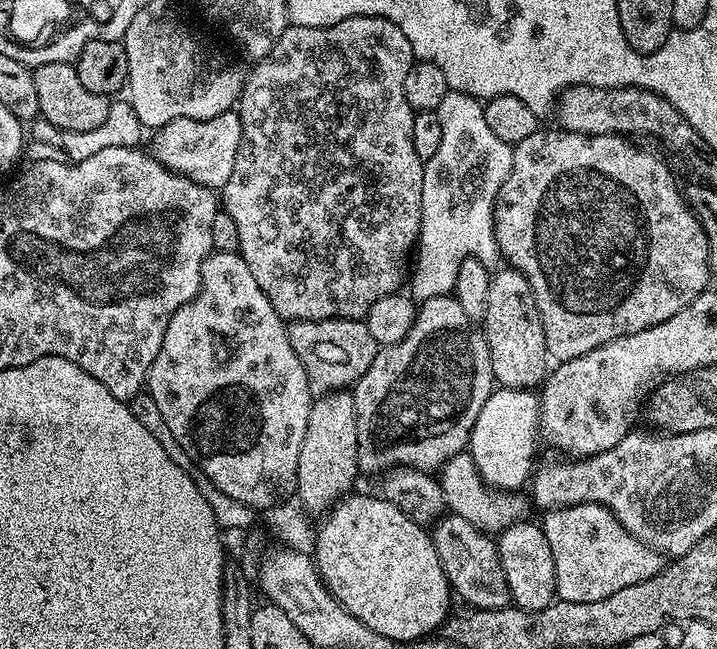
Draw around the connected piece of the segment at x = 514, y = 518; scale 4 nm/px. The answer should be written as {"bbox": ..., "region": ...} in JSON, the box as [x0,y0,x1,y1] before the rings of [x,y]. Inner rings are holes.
{"bbox":[438,450,529,534],"region":[[[467,450],[450,457],[439,469],[438,479],[447,511],[451,515],[466,518],[466,522],[470,522],[475,528],[480,528],[489,534],[499,534],[511,524],[517,524],[519,520],[529,515],[529,497],[520,490],[505,490],[487,484],[480,477],[478,466],[471,452]]]}

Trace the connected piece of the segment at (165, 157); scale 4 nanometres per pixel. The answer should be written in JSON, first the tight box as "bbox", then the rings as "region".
{"bbox":[150,110,244,190],"region":[[[232,110],[205,120],[174,118],[163,124],[161,128],[155,129],[151,136],[150,155],[153,159],[171,172],[177,172],[180,176],[194,181],[195,184],[213,190],[223,189],[228,183],[238,158],[240,144],[244,140],[240,117]]]}

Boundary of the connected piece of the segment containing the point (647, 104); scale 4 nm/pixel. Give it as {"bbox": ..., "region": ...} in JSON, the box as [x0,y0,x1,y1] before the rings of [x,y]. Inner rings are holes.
{"bbox":[559,86,678,134],"region":[[[573,86],[563,89],[559,97],[560,120],[569,132],[589,134],[647,134],[651,128],[663,122],[669,128],[678,118],[675,106],[663,96],[645,90],[639,86],[624,86],[619,90],[594,88],[591,86]]]}

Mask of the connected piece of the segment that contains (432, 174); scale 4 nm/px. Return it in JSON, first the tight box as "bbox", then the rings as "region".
{"bbox":[411,124,512,302],"region":[[[446,124],[446,136],[438,150],[424,164],[422,178],[422,202],[420,203],[420,235],[416,273],[412,276],[411,295],[423,302],[435,296],[449,295],[456,287],[459,266],[473,254],[494,244],[494,209],[501,186],[512,169],[512,148],[506,142],[498,142],[495,134],[486,132],[486,126],[474,124]]]}

